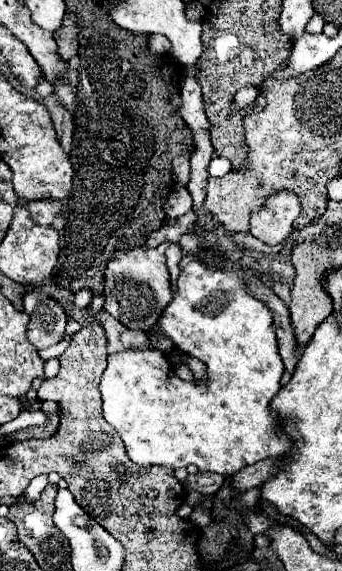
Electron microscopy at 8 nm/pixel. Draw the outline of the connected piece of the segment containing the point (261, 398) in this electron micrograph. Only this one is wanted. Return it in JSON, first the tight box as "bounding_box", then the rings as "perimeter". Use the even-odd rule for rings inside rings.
{"bounding_box":[101,256,293,476],"perimeter":[[[185,256],[181,260],[181,274],[177,280],[177,294],[161,316],[159,328],[173,340],[177,350],[199,358],[207,366],[207,378],[183,382],[175,376],[171,362],[159,348],[119,352],[107,358],[107,368],[101,376],[101,396],[105,420],[119,432],[125,442],[129,458],[137,466],[169,466],[173,470],[195,464],[201,472],[217,472],[223,476],[235,474],[241,468],[265,458],[277,458],[293,448],[291,436],[283,432],[277,412],[269,408],[271,398],[279,392],[285,366],[281,362],[277,336],[273,326],[273,312],[263,300],[247,292],[247,278],[259,276],[253,268],[243,272],[209,272],[197,260]]]}

